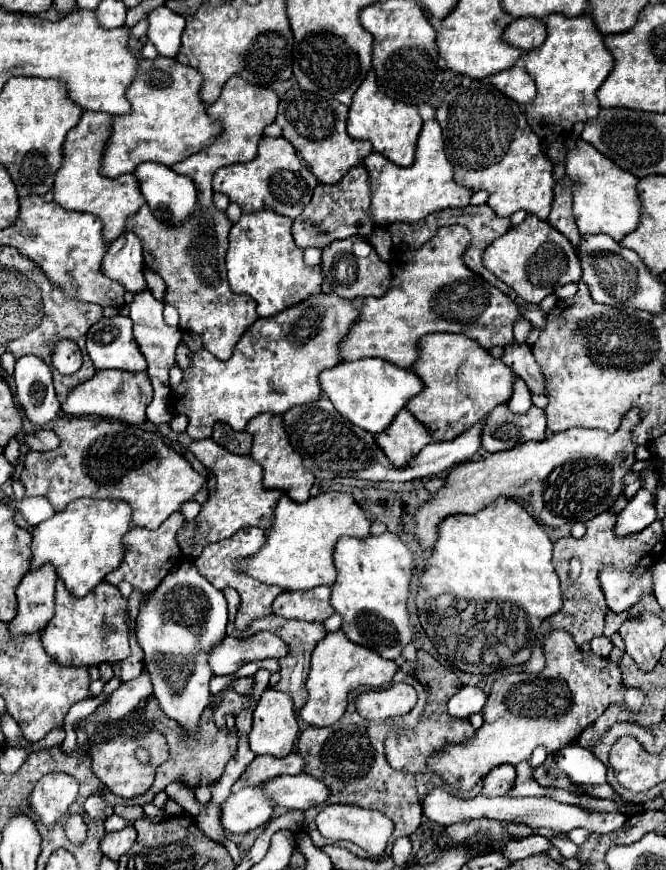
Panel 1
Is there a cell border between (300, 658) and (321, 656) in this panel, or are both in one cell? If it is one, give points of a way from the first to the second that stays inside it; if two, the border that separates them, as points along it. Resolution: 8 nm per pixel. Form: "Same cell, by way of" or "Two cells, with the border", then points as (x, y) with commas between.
Two cells, with the border (300, 710), (308, 700), (306, 681), (308, 680), (311, 667), (312, 651), (314, 651), (316, 645), (327, 633)

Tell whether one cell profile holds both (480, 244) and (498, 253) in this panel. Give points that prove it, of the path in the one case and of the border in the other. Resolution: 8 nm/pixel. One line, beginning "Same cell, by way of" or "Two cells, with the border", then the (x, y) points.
Two cells, with the border (511, 229), (502, 237), (494, 239), (493, 244), (486, 247), (486, 250), (482, 253), (483, 266), (496, 275), (499, 280), (503, 281)

